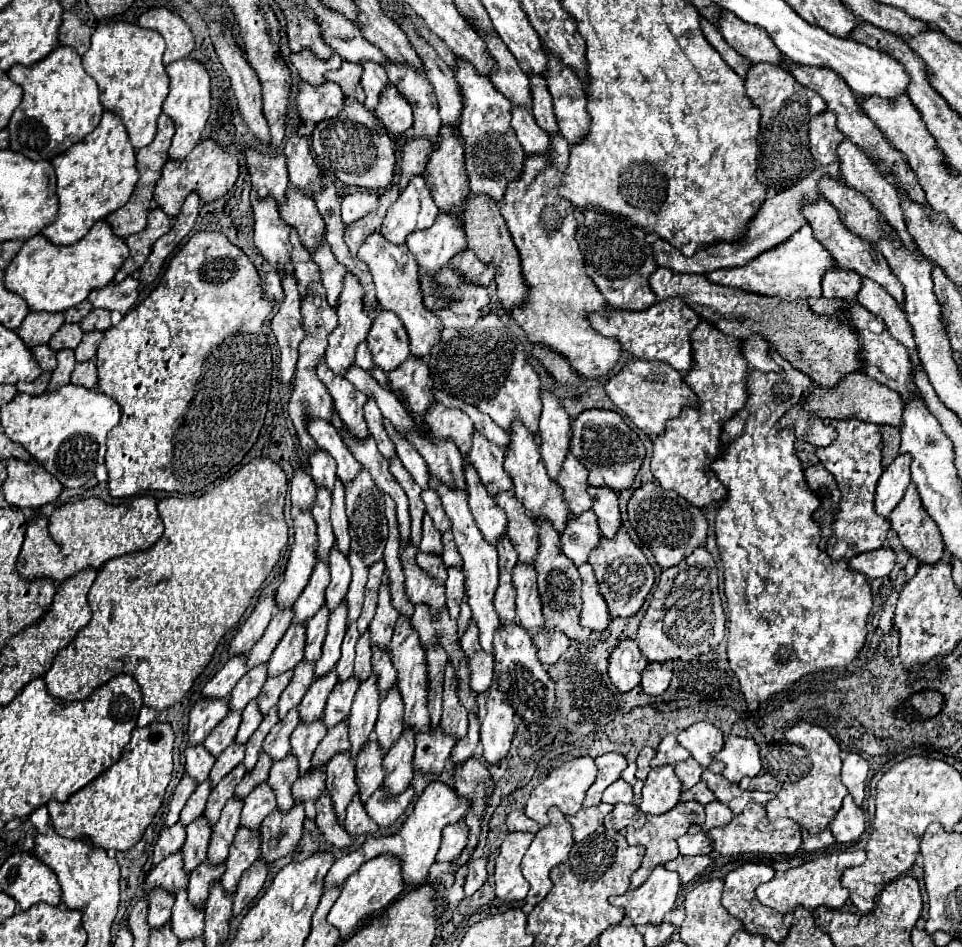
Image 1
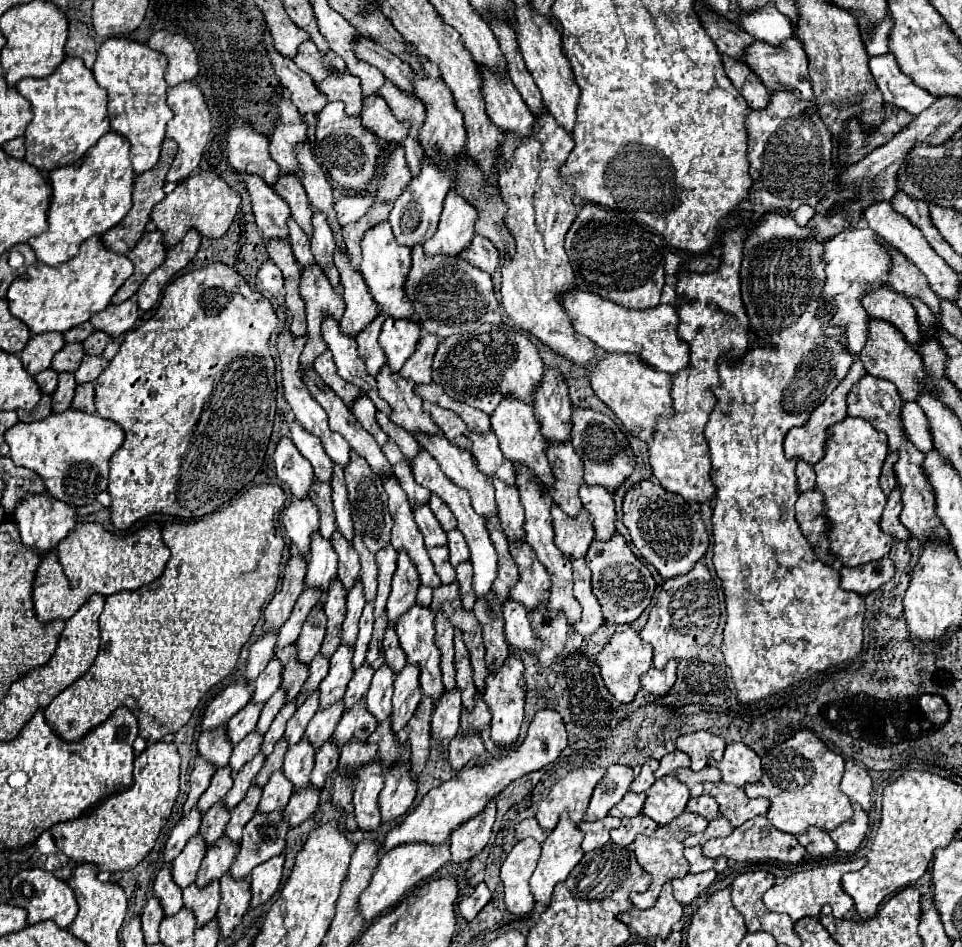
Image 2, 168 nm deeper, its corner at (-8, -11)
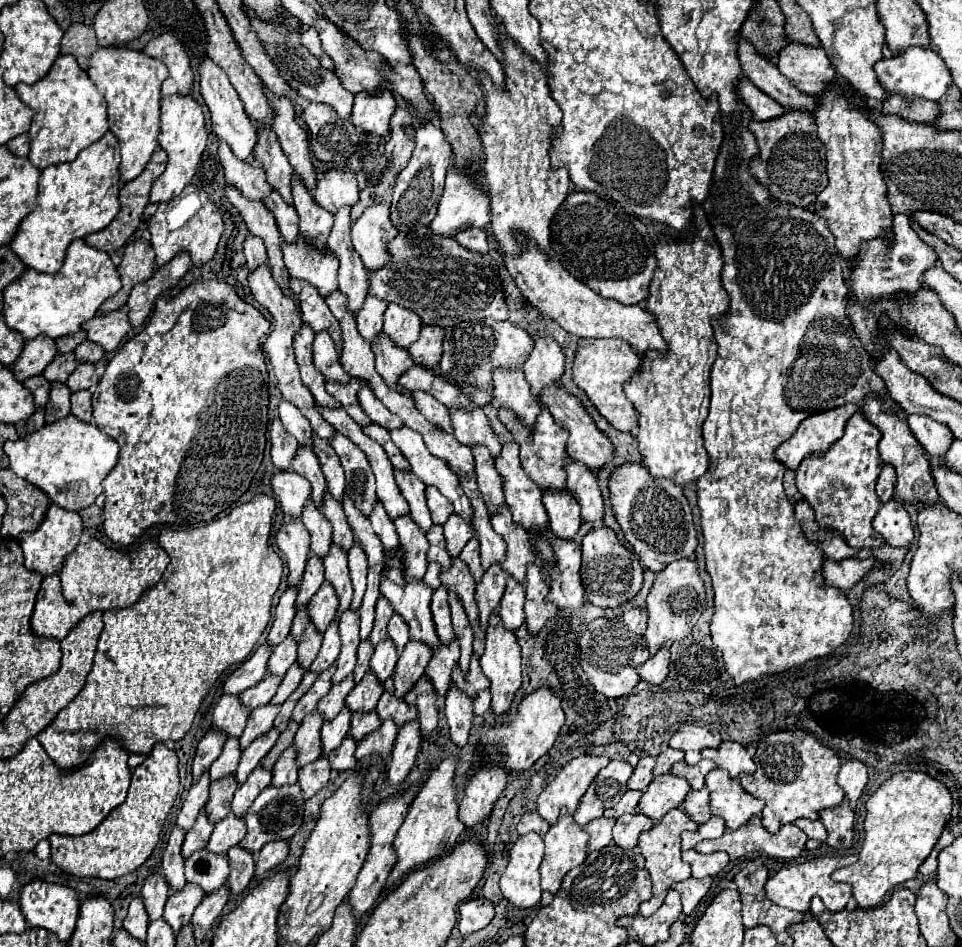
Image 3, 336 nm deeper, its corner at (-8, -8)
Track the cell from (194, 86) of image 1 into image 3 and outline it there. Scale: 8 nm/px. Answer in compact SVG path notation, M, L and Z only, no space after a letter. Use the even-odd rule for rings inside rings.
M173 95L161 101L161 131L157 137L159 147L167 153L167 167L161 177L155 179L149 191L149 203L163 203L171 197L179 195L185 185L189 185L191 177L195 175L197 163L207 147L207 131L205 131L205 117L199 103L191 95Z

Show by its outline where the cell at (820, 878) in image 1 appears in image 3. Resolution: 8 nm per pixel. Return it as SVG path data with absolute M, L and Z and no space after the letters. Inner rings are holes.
M845 855L845 857L815 857L815 859L805 861L801 865L783 867L783 869L779 869L775 875L771 875L767 879L767 883L765 883L767 897L775 905L781 905L781 907L787 907L787 909L793 909L793 911L807 913L809 911L811 897L819 895L821 901L825 903L825 907L829 911L841 911L841 909L845 909L845 905L847 905L847 901L851 897L851 887L849 887L849 883L835 883L831 879L831 873L835 869L853 865L855 861L857 861L857 855Z

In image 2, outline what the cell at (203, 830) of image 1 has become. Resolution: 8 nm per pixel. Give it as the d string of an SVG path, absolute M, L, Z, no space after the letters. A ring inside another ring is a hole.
M221 802L215 804L215 806L211 806L211 808L203 814L199 834L203 836L207 848L213 846L213 844L217 842L217 838L223 836L223 830L225 830L227 822L229 822L229 812L221 806Z

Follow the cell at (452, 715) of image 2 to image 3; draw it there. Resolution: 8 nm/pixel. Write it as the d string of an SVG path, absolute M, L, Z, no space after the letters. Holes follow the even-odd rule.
M453 639L447 645L441 643L435 649L431 661L427 663L425 673L433 681L439 697L445 697L445 691L449 689L449 683L451 683L451 671L457 665L457 661L459 661L459 643L457 639Z

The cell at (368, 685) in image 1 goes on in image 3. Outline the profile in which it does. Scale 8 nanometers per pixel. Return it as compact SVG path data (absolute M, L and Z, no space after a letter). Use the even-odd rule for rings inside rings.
M385 639L375 647L375 653L371 657L371 669L381 681L385 681L393 673L397 659L399 659L399 653L395 645L391 643L391 639Z

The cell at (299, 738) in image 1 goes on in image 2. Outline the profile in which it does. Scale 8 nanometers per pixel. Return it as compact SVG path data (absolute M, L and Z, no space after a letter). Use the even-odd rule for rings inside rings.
M335 702L333 706L329 706L325 710L317 710L317 714L313 716L313 720L309 722L309 726L305 730L305 738L311 742L311 746L315 750L319 750L333 736L341 716L343 716L341 702Z

